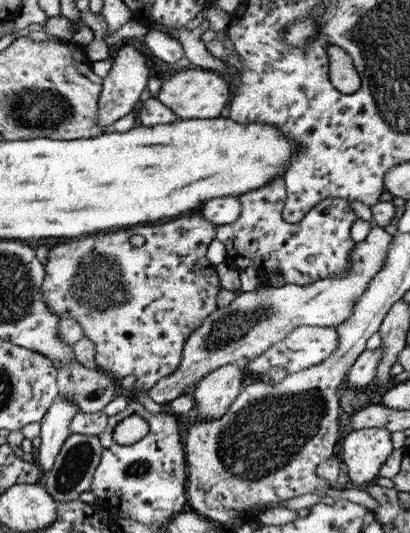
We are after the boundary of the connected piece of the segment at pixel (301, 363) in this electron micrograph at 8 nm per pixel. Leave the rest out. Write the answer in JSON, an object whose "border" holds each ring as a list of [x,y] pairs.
{"border":[[[300,326],[287,334],[284,341],[273,344],[269,350],[255,358],[247,358],[242,364],[246,372],[265,373],[272,368],[280,367],[289,373],[299,372],[306,368],[311,368],[316,364],[321,364],[331,357],[333,352],[339,349],[339,334],[336,328],[327,326]]]}

